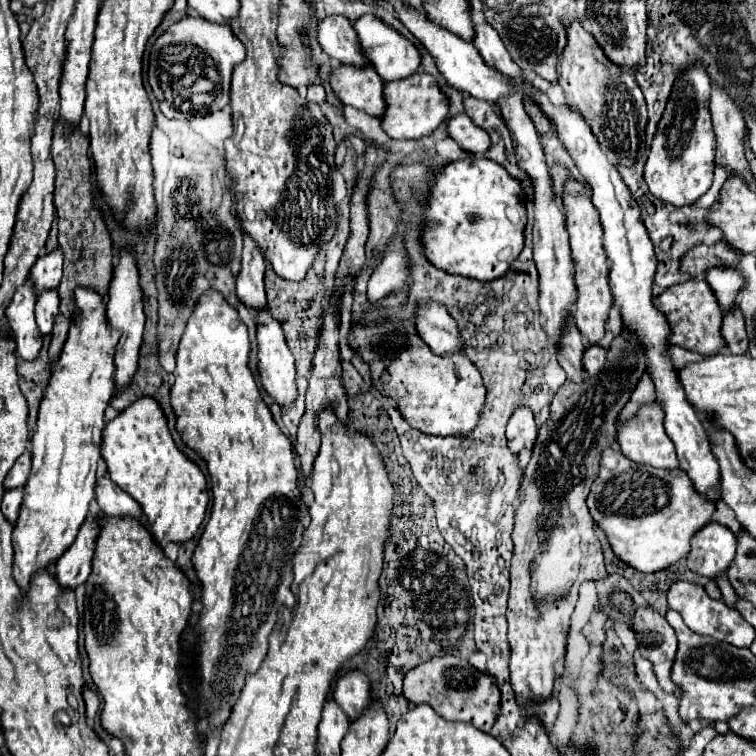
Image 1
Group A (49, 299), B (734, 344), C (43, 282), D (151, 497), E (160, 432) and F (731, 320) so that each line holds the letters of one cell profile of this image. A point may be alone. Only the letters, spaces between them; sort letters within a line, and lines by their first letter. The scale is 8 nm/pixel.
A
B F
C
D E

